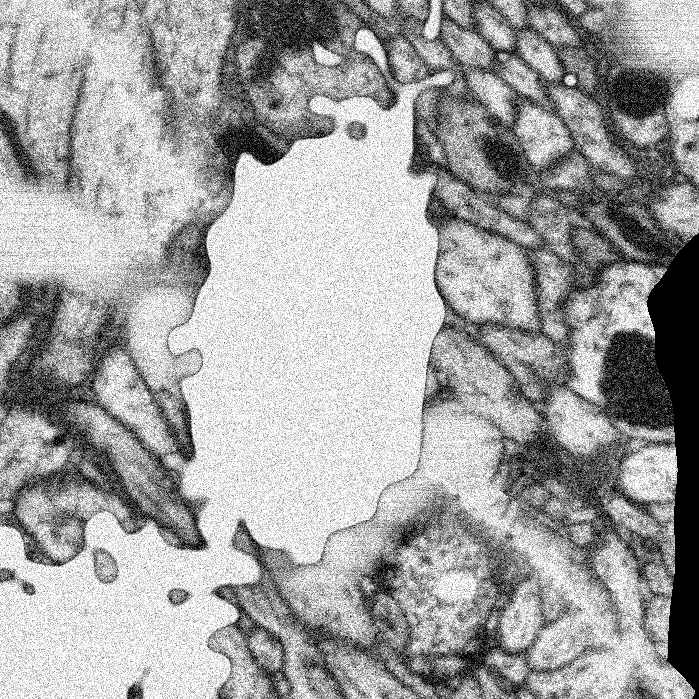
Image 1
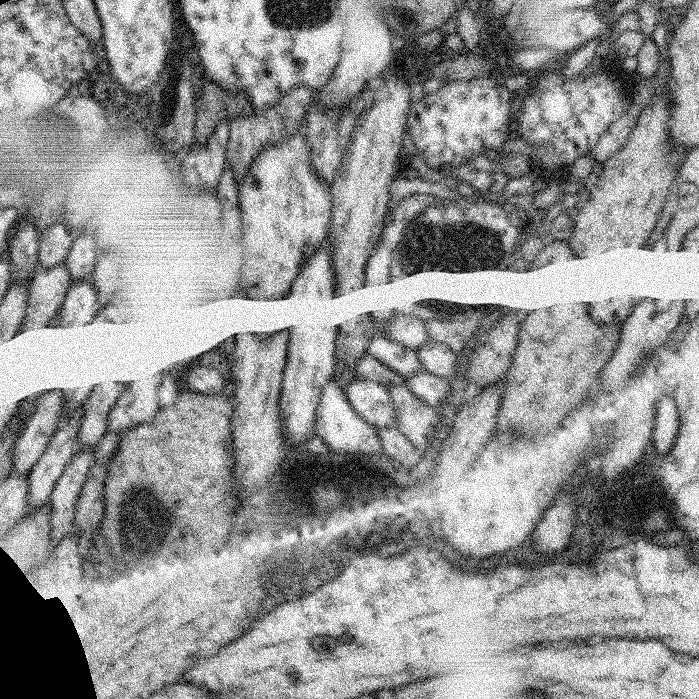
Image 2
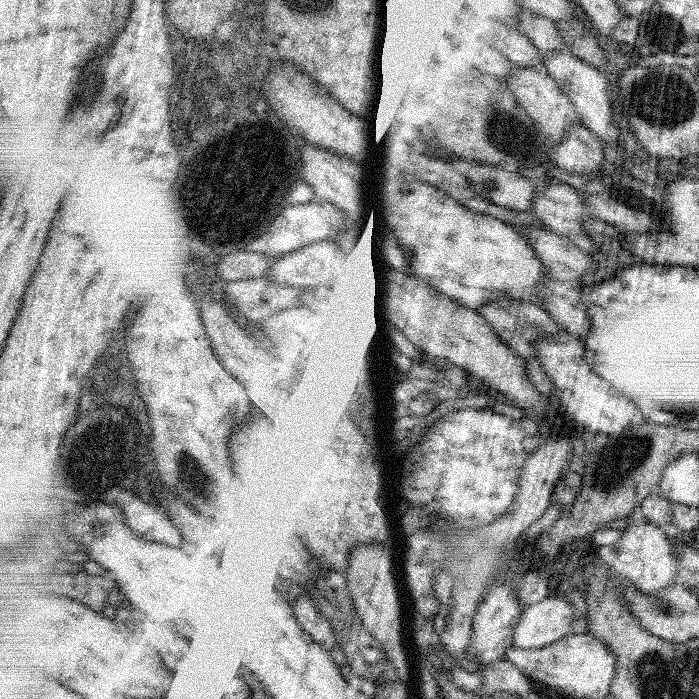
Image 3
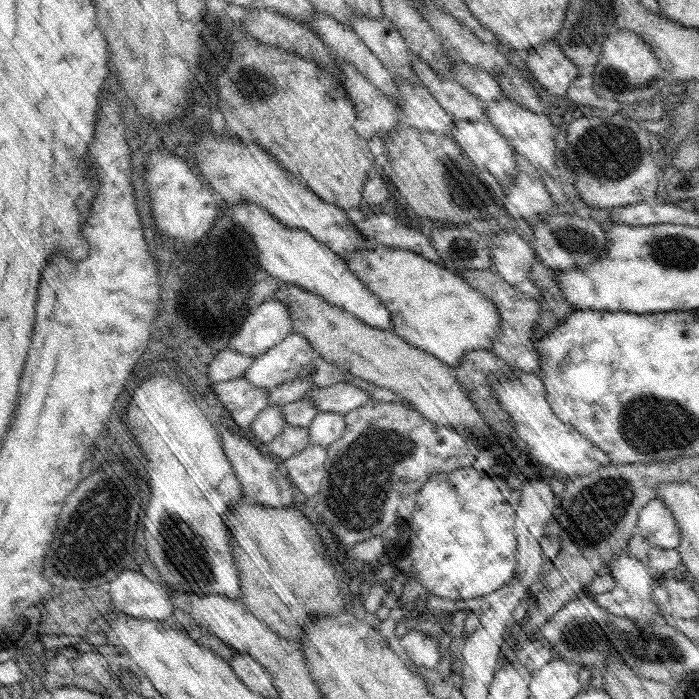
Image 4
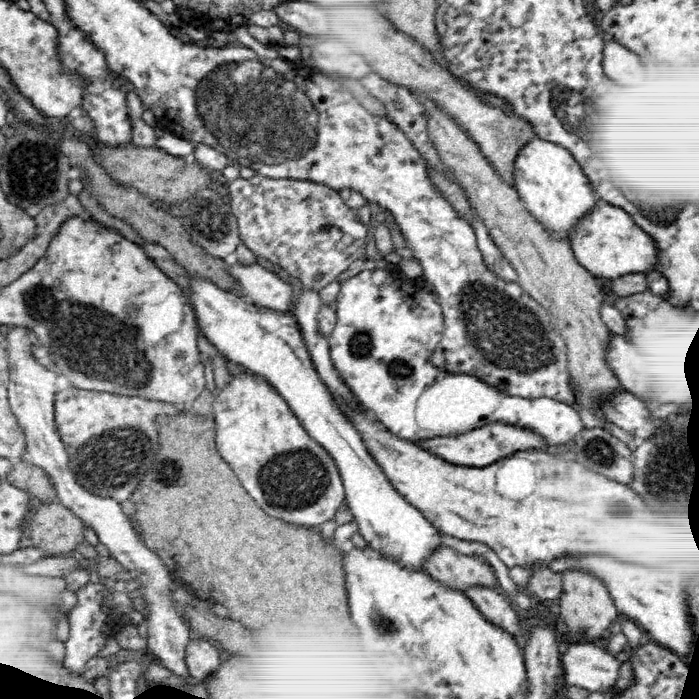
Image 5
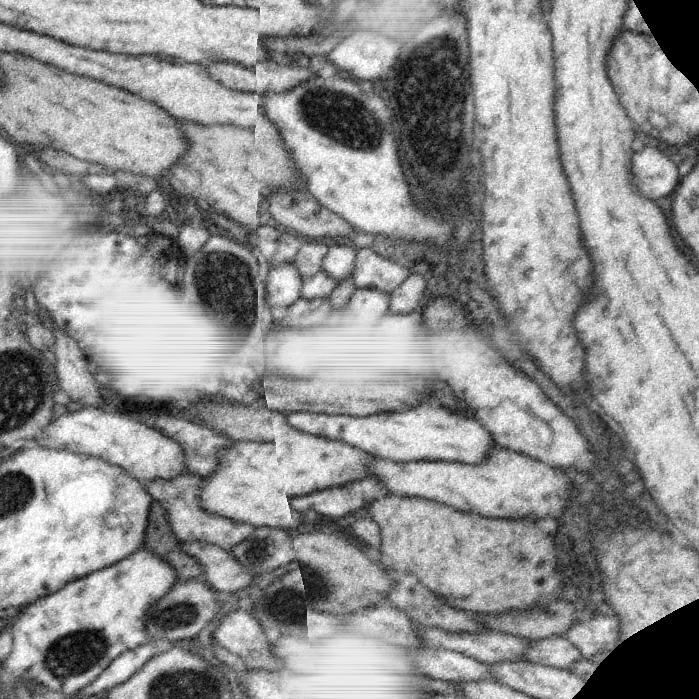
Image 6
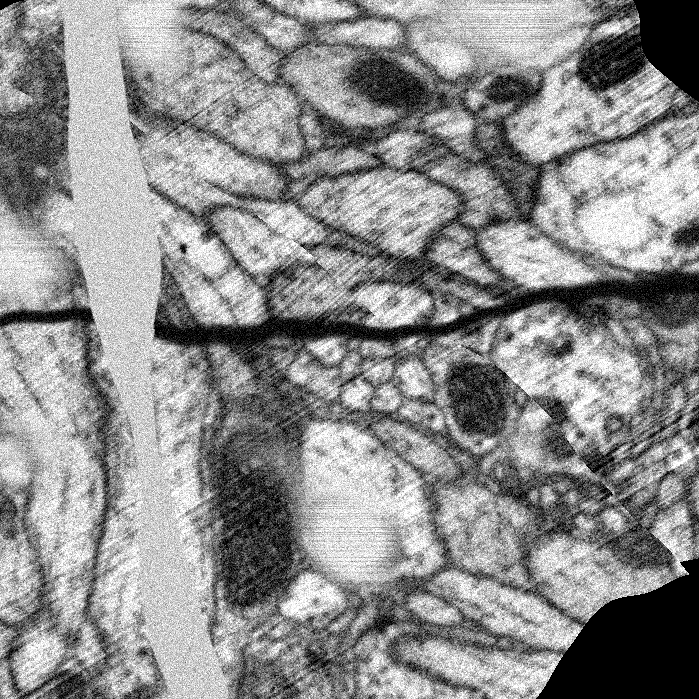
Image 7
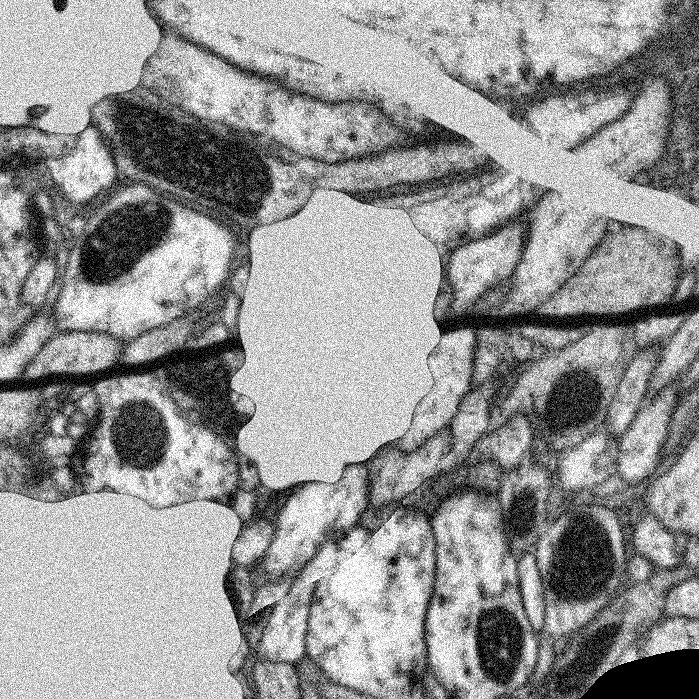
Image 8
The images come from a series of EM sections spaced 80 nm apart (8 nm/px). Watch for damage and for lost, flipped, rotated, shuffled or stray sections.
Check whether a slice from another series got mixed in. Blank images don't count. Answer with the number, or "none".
5

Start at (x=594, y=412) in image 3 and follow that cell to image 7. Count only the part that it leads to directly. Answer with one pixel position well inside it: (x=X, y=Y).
(x=518, y=249)

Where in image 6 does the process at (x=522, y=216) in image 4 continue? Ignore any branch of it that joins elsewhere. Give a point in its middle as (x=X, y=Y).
(x=237, y=630)

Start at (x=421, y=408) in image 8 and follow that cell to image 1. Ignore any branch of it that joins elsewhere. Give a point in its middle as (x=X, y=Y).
(x=486, y=278)

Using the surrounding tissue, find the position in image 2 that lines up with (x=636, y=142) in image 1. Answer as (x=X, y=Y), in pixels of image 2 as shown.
(x=97, y=116)

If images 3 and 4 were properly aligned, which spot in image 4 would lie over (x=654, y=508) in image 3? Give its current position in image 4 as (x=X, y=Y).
(x=638, y=555)

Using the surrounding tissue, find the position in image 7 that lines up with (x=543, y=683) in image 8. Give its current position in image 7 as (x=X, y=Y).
(x=626, y=5)

